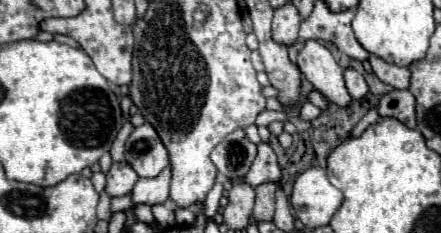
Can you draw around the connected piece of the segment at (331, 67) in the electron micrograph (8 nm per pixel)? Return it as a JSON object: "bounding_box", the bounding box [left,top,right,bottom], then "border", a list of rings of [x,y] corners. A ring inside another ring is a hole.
{"bounding_box":[296,39,352,107],"border":[[[308,39],[300,49],[296,63],[302,75],[332,103],[346,107],[352,101],[344,85],[342,67],[336,63],[330,49],[324,47],[320,41]]]}

